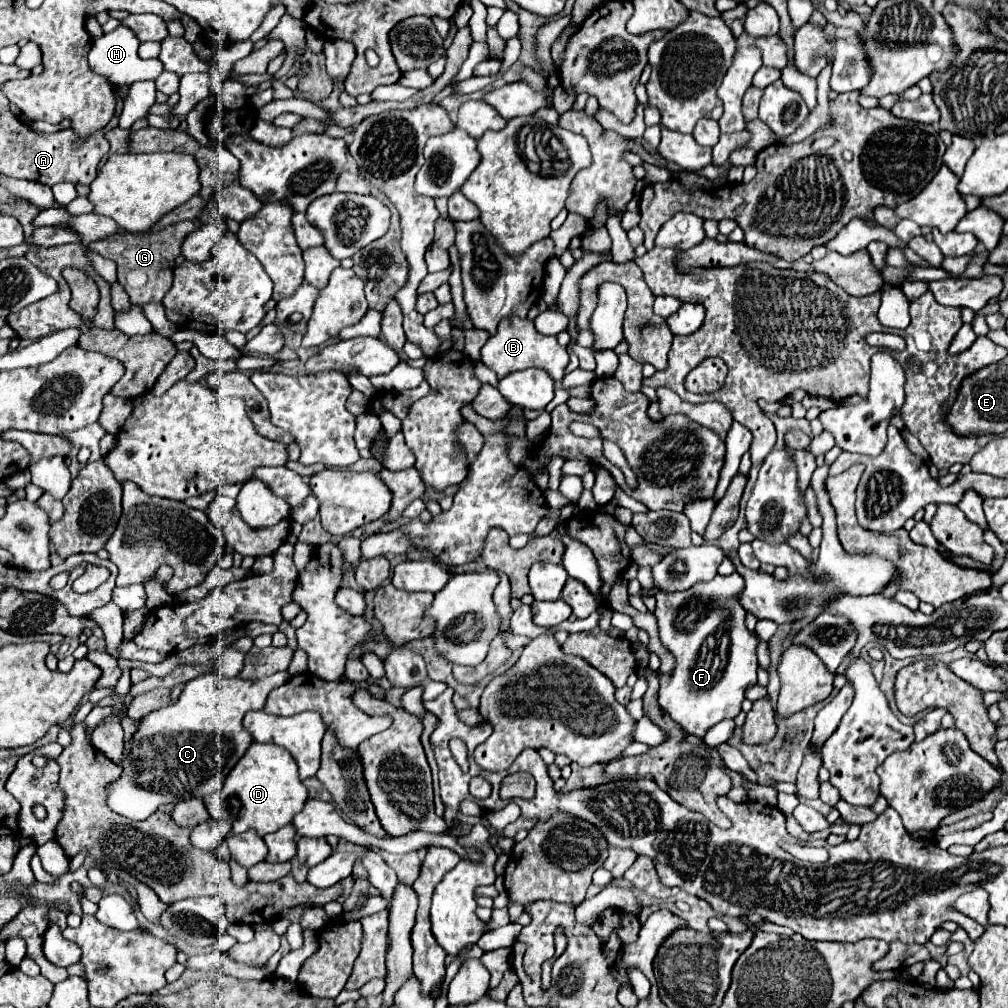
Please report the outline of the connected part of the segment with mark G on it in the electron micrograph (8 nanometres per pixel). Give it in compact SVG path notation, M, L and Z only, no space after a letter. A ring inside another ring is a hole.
M181 221L181 223L169 225L163 231L153 233L153 235L121 233L121 235L109 237L109 239L93 241L89 243L89 249L93 249L99 255L103 255L105 259L111 259L117 263L117 281L129 293L131 303L143 303L143 305L161 303L173 285L175 257L181 253L181 243L197 227L199 227L197 221Z

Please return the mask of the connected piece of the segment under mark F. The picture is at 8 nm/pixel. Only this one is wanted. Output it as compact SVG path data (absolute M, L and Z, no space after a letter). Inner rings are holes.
M631 562L623 577L629 581L637 576L643 589L655 591L659 637L677 659L673 675L659 687L659 705L685 731L703 737L715 723L733 719L741 711L747 685L757 683L757 641L745 627L745 609L735 597L745 589L745 581L739 573L717 575L687 591L667 593L655 587L649 567L639 567L639 573L637 569L638 565Z

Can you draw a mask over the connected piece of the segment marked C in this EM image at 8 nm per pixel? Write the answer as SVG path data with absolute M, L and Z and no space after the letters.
M287 671L275 673L265 679L225 679L217 673L207 673L185 683L181 697L163 709L157 709L137 721L137 731L123 745L123 769L117 781L107 789L107 805L131 819L141 821L157 811L163 803L179 803L193 797L207 797L221 789L233 765L243 757L251 743L243 731L241 719L247 711L263 709L271 689L281 687L289 679Z

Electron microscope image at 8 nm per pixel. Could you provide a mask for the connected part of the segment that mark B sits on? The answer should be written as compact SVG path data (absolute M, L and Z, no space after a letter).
M507 317L497 333L487 339L487 343L481 349L481 361L497 373L497 377L505 377L513 371L523 371L529 367L539 367L545 369L553 381L563 381L565 377L565 367L569 365L569 353L565 347L557 343L557 337L547 337L541 335L531 319L519 319L519 317Z

